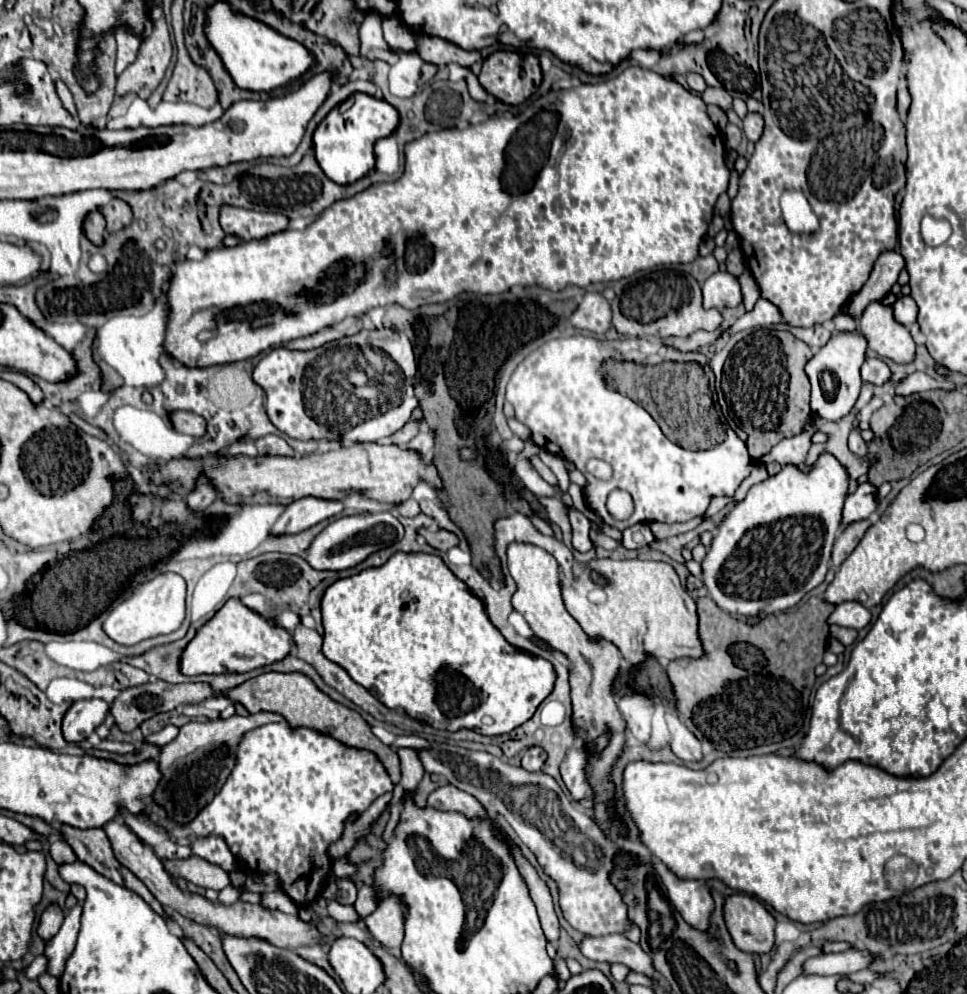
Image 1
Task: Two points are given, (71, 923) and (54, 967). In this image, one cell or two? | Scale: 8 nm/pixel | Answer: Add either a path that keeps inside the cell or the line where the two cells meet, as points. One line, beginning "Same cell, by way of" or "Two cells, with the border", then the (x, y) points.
Same cell, by way of (59, 945)

